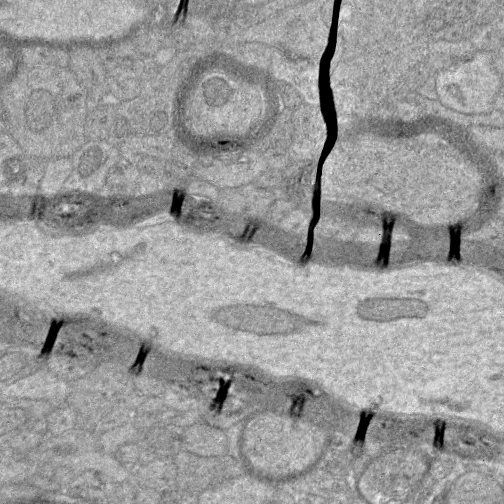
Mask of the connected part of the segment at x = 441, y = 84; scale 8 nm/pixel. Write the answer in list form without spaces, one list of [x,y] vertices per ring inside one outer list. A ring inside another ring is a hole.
[[[475,51],[471,56],[455,65],[439,70],[419,87],[415,93],[432,100],[438,99],[444,106],[464,114],[482,114],[494,110],[494,100],[501,88],[501,76],[493,65],[494,53]]]

